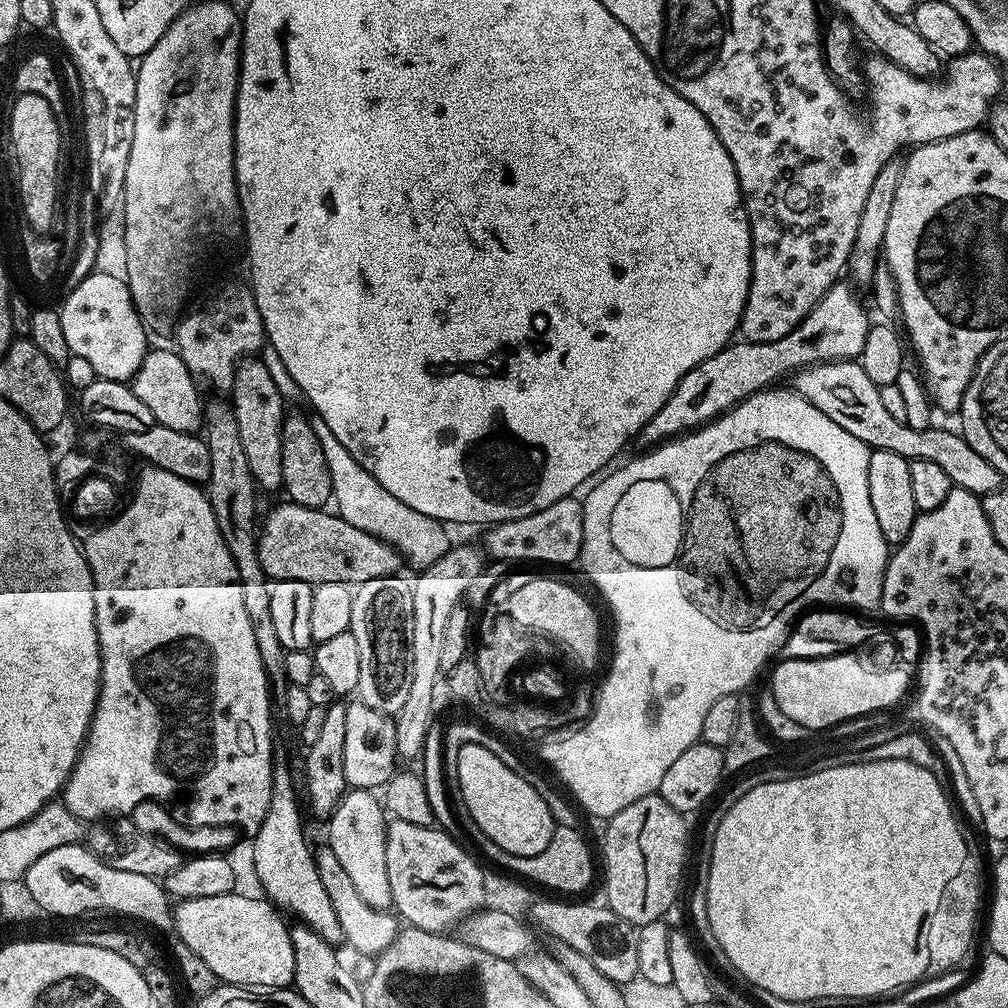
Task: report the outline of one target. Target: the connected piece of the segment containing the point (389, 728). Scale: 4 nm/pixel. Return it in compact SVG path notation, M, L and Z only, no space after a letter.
M359 702L346 707L346 750L344 777L348 788L383 789L398 770L398 734L395 719L387 712L379 712Z

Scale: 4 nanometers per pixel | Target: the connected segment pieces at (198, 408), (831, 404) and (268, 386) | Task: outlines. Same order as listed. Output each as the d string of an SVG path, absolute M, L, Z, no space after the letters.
M153 347L144 356L142 366L138 366L130 383L134 394L138 394L138 399L148 407L150 414L154 414L157 424L170 430L195 433L201 431L204 424L204 404L200 400L199 390L196 389L198 380L187 368L178 351Z
M855 359L812 364L795 373L790 384L802 398L818 406L818 410L822 410L822 414L826 414L830 422L838 422L842 430L854 434L854 438L868 445L869 449L894 450L894 454L902 454L902 458L908 461L934 462L942 466L955 487L970 490L970 494L975 496L990 494L1005 483L1006 477L997 468L990 466L990 462L986 462L986 458L982 458L982 454L978 454L978 450L974 450L974 446L970 446L970 442L966 442L959 431L951 432L950 429L939 426L914 430L914 426L893 418L882 403L880 389L874 382L870 382L866 370L862 370L862 366Z
M244 358L236 365L236 375L230 391L230 403L234 410L234 418L238 422L238 431L242 437L242 447L246 453L246 463L250 466L250 474L261 489L276 488L283 485L282 478L282 426L286 415L286 401L283 394L274 386L274 378L270 378L270 370L266 370L263 359Z

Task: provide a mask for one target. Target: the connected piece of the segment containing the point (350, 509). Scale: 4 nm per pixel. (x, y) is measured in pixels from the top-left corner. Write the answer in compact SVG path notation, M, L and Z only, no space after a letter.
M313 415L311 422L314 434L318 434L318 442L322 442L322 454L326 454L326 462L330 466L334 508L340 517L350 522L350 526L358 526L358 530L366 530L378 539L385 540L401 557L406 558L407 563L409 560L416 570L428 568L438 562L438 558L445 556L450 547L449 529L441 521L426 514L418 514L418 510L410 510L406 502L398 502L398 498L394 498L390 490L381 486L372 477L372 473L353 458L350 450L346 450L346 446L342 446L342 442L334 438L330 426L326 426L320 416Z

